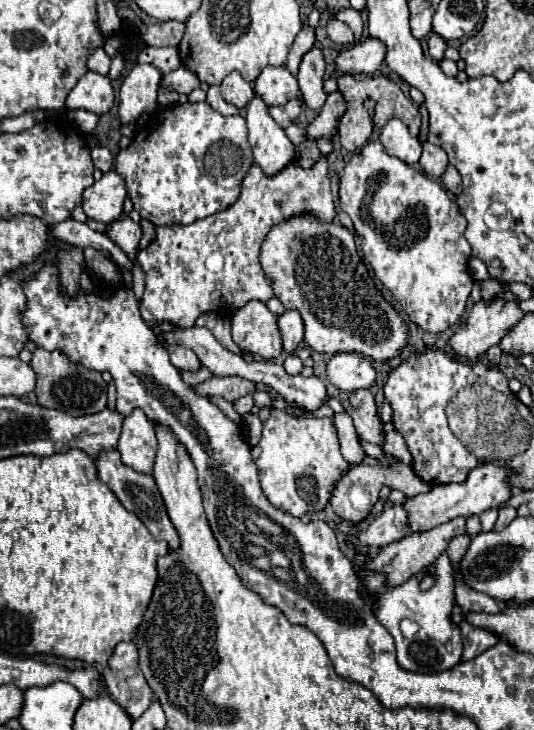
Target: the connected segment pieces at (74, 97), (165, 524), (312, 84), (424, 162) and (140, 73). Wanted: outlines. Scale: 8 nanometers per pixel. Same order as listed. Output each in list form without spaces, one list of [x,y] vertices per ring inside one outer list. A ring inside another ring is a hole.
[[[94,71],[82,75],[66,99],[68,109],[84,109],[96,115],[108,113],[112,105],[114,105],[114,89],[110,79]]]
[[[110,449],[110,451],[100,451],[98,457],[94,459],[94,465],[96,465],[96,471],[98,471],[98,479],[102,483],[106,483],[112,493],[120,499],[120,503],[136,513],[140,517],[140,521],[148,527],[148,531],[156,537],[156,539],[162,539],[170,545],[170,549],[178,549],[180,547],[180,537],[176,533],[176,529],[172,527],[170,519],[168,519],[168,513],[166,513],[166,507],[164,507],[164,501],[160,497],[160,491],[154,483],[154,477],[152,475],[142,475],[138,471],[134,471],[132,467],[124,465],[120,461],[120,453],[116,449]]]
[[[318,47],[310,49],[302,57],[302,65],[298,67],[296,79],[300,85],[300,91],[304,93],[304,103],[308,109],[320,109],[326,101],[326,95],[322,91],[324,85],[324,57]]]
[[[428,141],[422,143],[422,157],[420,157],[420,169],[432,177],[432,179],[440,179],[448,167],[448,155],[442,147],[436,147]]]
[[[136,64],[120,87],[120,123],[134,123],[142,113],[156,109],[156,89],[162,74],[153,65]]]

